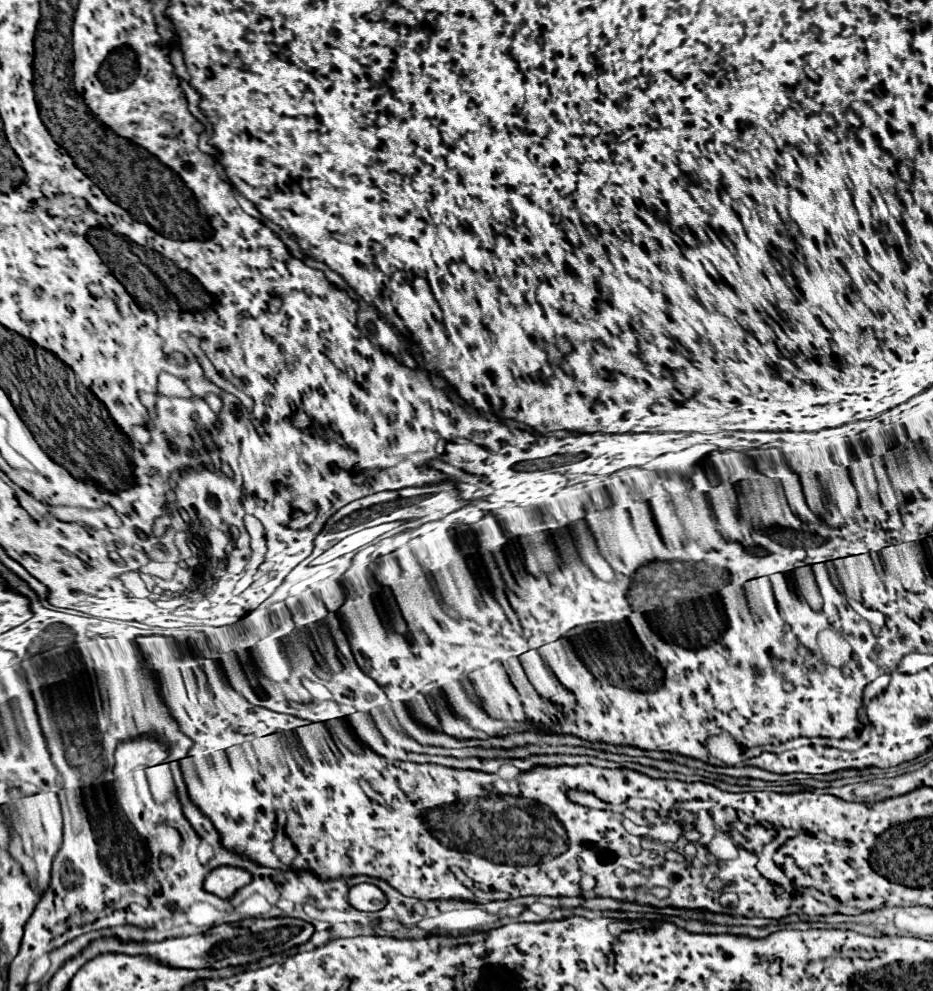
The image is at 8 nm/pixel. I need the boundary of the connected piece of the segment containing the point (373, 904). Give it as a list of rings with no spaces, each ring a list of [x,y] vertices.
[[[357,884],[349,890],[349,902],[357,910],[375,912],[375,910],[385,908],[387,898],[375,884]]]

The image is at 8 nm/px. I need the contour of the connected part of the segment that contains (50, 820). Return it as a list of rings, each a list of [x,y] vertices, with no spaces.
[[[35,794],[23,798],[23,806],[19,812],[19,824],[17,832],[23,838],[23,844],[27,852],[33,856],[36,863],[37,889],[44,891],[48,887],[51,878],[52,862],[61,846],[61,834],[63,834],[63,824],[61,824],[61,808],[59,800],[53,794]]]

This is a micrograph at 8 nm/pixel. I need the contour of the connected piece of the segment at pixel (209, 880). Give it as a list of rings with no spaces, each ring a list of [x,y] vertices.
[[[221,866],[221,868],[215,868],[213,872],[209,872],[209,876],[205,878],[205,890],[219,898],[229,900],[239,888],[243,888],[251,880],[253,880],[253,874],[243,868]]]

